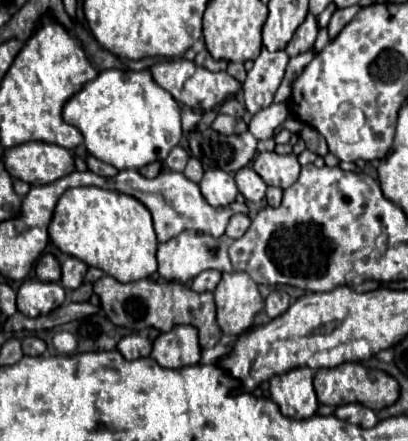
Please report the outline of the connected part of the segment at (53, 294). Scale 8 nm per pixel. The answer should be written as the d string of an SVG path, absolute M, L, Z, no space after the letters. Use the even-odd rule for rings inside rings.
M27 279L17 291L17 309L25 317L47 315L65 303L65 289L59 283Z

